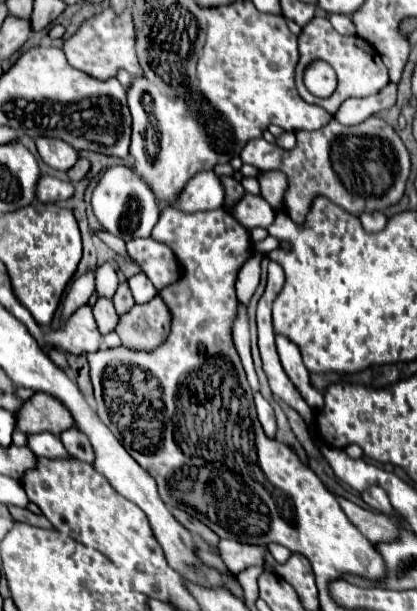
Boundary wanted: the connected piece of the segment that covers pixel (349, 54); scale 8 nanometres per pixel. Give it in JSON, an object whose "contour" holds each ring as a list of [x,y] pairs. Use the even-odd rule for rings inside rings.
{"contour":[[[313,17],[313,21],[309,25],[303,27],[303,33],[299,35],[299,65],[297,65],[297,89],[299,95],[311,103],[311,105],[319,105],[329,113],[337,113],[339,105],[349,99],[349,97],[369,97],[379,93],[389,82],[388,70],[385,69],[381,57],[377,55],[377,51],[373,49],[373,45],[369,45],[367,41],[361,41],[361,37],[343,37],[339,35],[333,25],[329,23],[327,17]],[[313,61],[325,61],[329,63],[335,73],[337,73],[337,89],[329,99],[317,99],[315,95],[311,95],[305,85],[303,85],[303,71],[307,69],[307,65],[311,65]]]}

